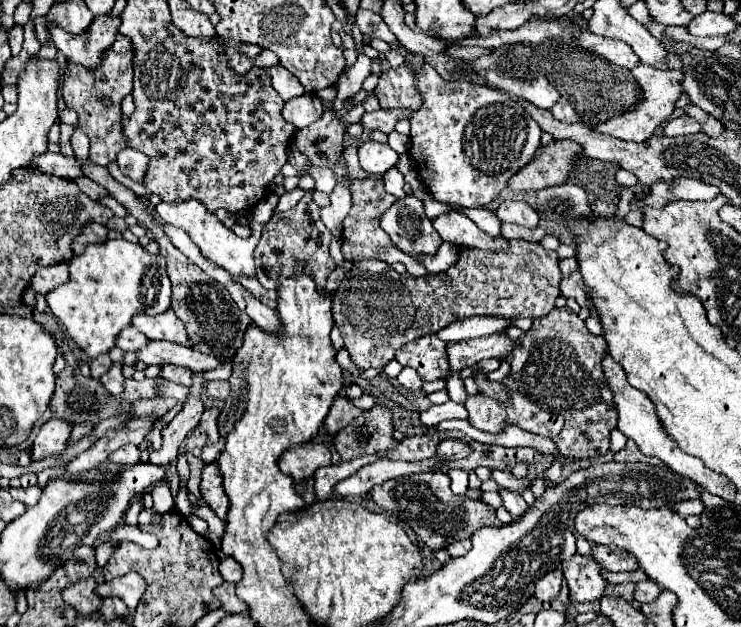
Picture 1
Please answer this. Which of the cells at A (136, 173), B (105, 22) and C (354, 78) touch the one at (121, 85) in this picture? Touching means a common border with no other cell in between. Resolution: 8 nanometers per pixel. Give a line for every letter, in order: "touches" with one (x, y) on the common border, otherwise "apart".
A: touches (119, 152)
B: touches (101, 60)
C: apart

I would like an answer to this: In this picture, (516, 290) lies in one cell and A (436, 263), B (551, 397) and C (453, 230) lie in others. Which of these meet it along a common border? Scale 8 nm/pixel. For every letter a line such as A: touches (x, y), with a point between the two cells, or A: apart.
A: touches (450, 267)
B: touches (544, 315)
C: touches (487, 250)

